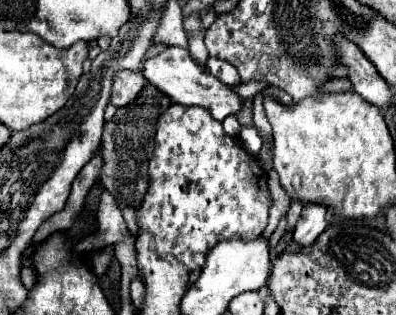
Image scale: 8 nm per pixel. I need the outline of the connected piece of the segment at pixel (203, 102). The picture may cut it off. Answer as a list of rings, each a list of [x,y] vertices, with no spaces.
[[[171,46],[171,48],[165,48],[161,54],[145,60],[143,62],[143,76],[153,86],[157,86],[163,94],[167,94],[173,102],[179,102],[183,106],[207,108],[207,110],[211,110],[211,116],[215,120],[225,120],[227,116],[237,116],[243,110],[243,106],[245,106],[245,100],[231,86],[219,82],[209,72],[201,70],[193,62],[193,58],[189,56],[187,48]]]

